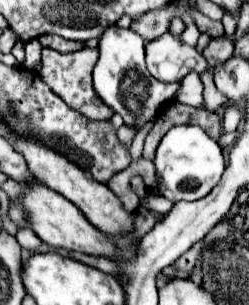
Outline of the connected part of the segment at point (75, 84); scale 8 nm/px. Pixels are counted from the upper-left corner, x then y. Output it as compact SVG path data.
M44 48L40 78L50 86L50 90L54 94L58 94L76 112L82 112L90 120L108 120L108 118L112 118L114 110L108 104L102 104L102 100L98 100L98 96L92 88L92 68L96 62L98 62L96 48L82 48L82 50L70 52L70 54L60 54L52 48Z

